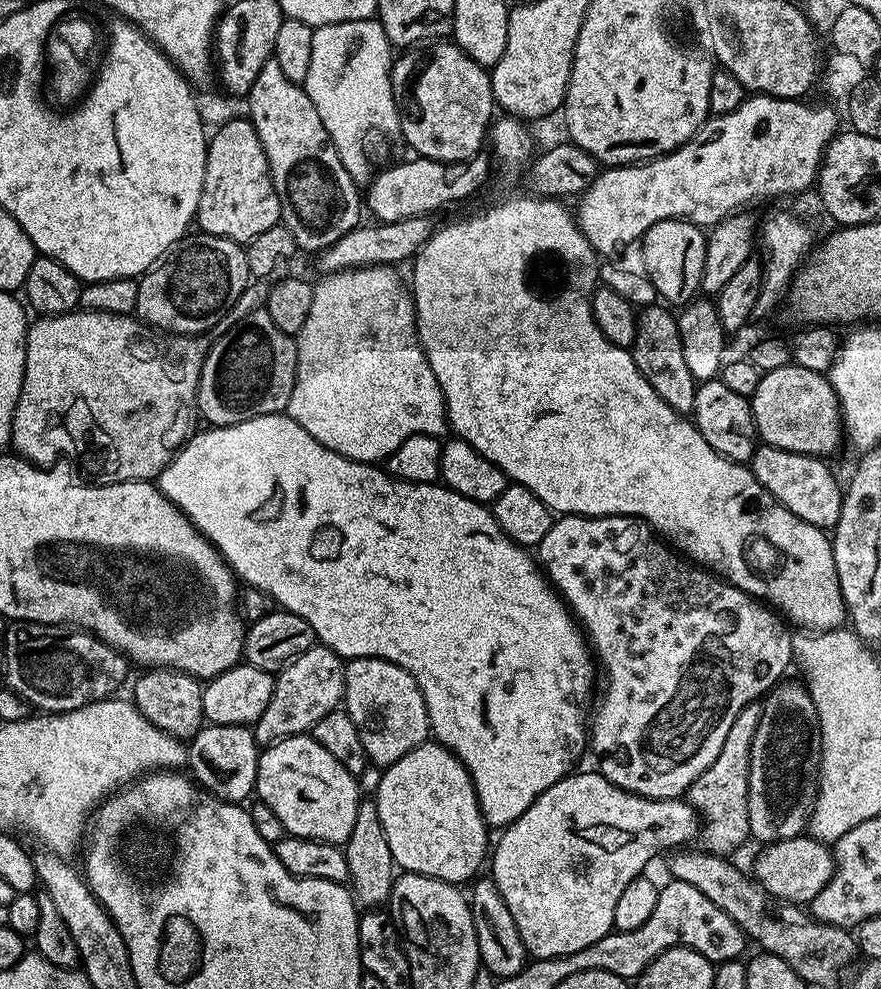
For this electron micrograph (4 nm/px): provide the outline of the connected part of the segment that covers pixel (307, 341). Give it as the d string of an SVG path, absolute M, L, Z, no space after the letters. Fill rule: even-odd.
M375 264L373 268L351 268L345 272L330 272L321 275L320 281L314 284L314 302L310 302L310 314L306 318L306 323L302 325L302 330L296 333L294 339L296 341L296 385L290 394L290 402L286 409L286 415L294 422L298 422L298 426L302 426L302 430L306 430L306 434L310 434L310 438L318 438L318 442L322 442L322 446L326 446L330 450L334 450L338 454L342 454L351 460L357 460L363 464L376 464L377 462L387 461L390 454L394 454L394 450L398 450L398 446L402 446L402 442L406 442L406 438L410 438L414 434L426 434L437 438L443 437L449 431L448 413L444 410L444 395L438 386L438 378L434 378L434 370L430 370L430 362L426 358L426 354L420 349L420 335L416 332L416 304L412 301L412 294L407 283L400 281L400 276L395 267L387 264Z

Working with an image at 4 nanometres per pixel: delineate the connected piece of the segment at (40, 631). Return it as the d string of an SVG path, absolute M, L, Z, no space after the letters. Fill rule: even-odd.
M18 620L4 632L4 681L33 709L44 714L73 712L87 704L109 699L128 676L130 661L91 632L66 624L39 624Z

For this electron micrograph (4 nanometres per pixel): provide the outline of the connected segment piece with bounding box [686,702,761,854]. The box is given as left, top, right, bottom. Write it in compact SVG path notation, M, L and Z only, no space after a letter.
M753 702L747 704L738 714L734 726L730 726L730 734L726 734L726 742L714 758L714 762L697 780L688 787L686 799L697 813L702 817L702 844L703 851L714 852L717 854L732 854L732 851L739 846L745 839L749 839L748 831L748 775L750 774L750 746L754 742L756 727L760 721L759 703Z

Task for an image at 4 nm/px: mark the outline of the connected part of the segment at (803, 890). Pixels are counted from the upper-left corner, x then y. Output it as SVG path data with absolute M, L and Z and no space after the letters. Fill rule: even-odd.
M801 834L769 844L756 860L756 872L760 885L767 889L769 897L780 902L799 906L807 905L830 882L836 869L833 849L825 841L815 840L811 834ZM777 896L777 898L776 898Z

